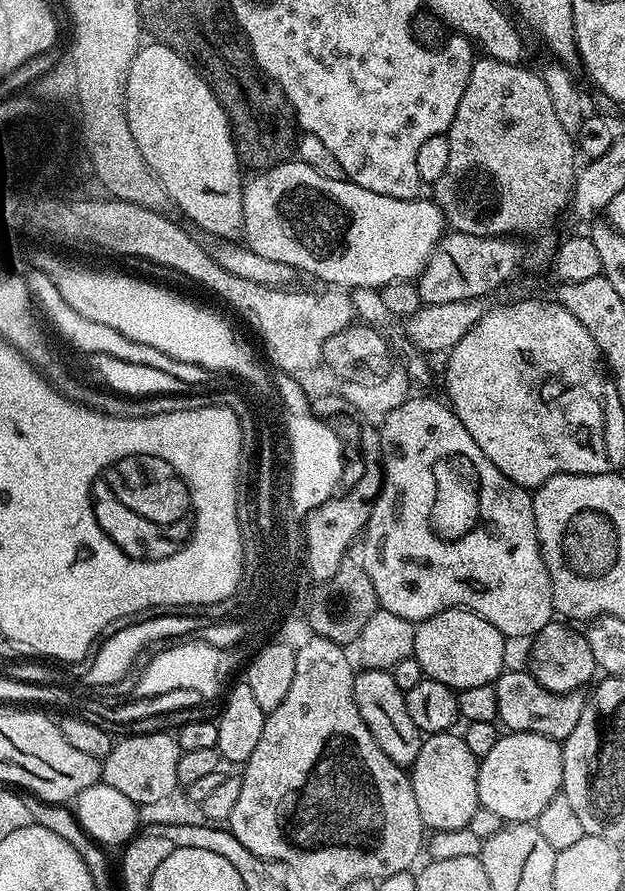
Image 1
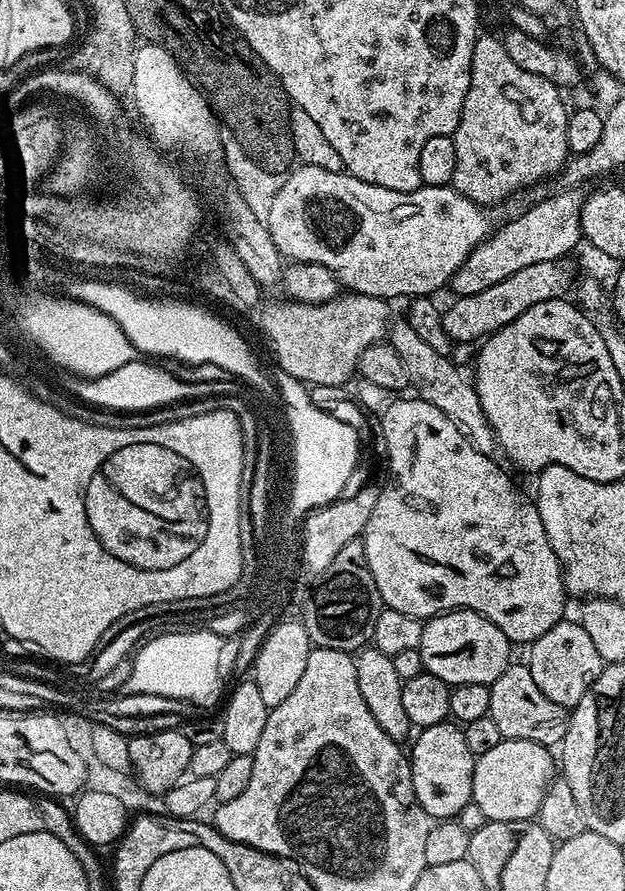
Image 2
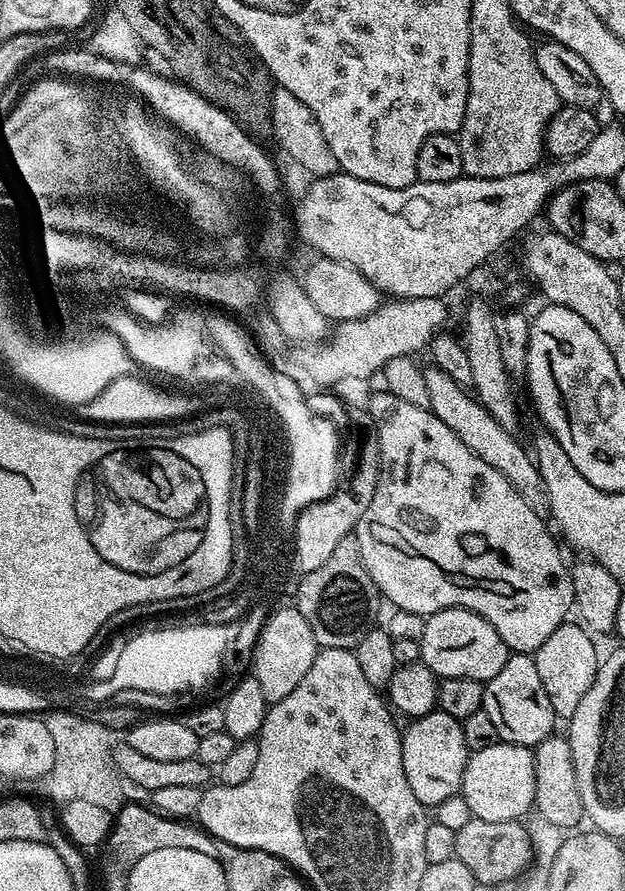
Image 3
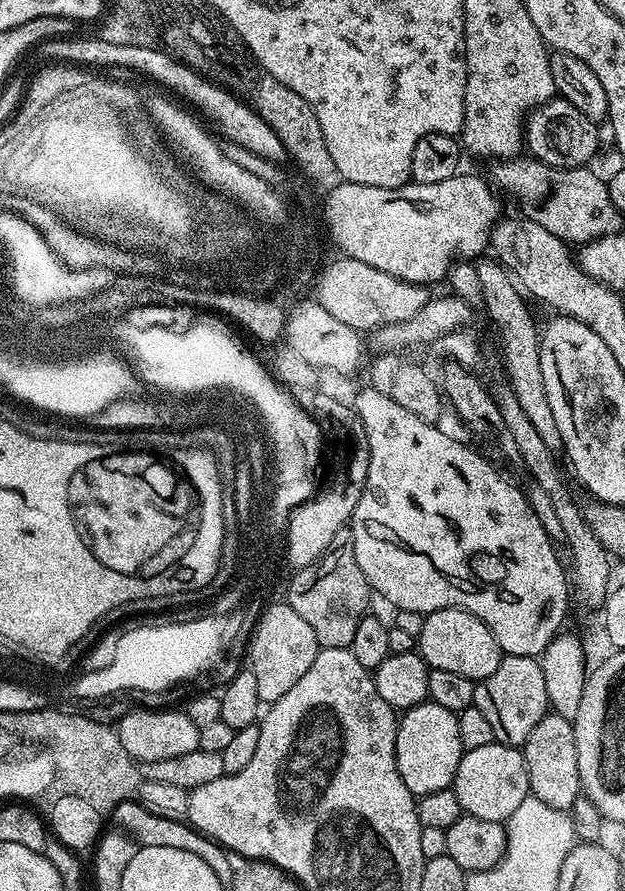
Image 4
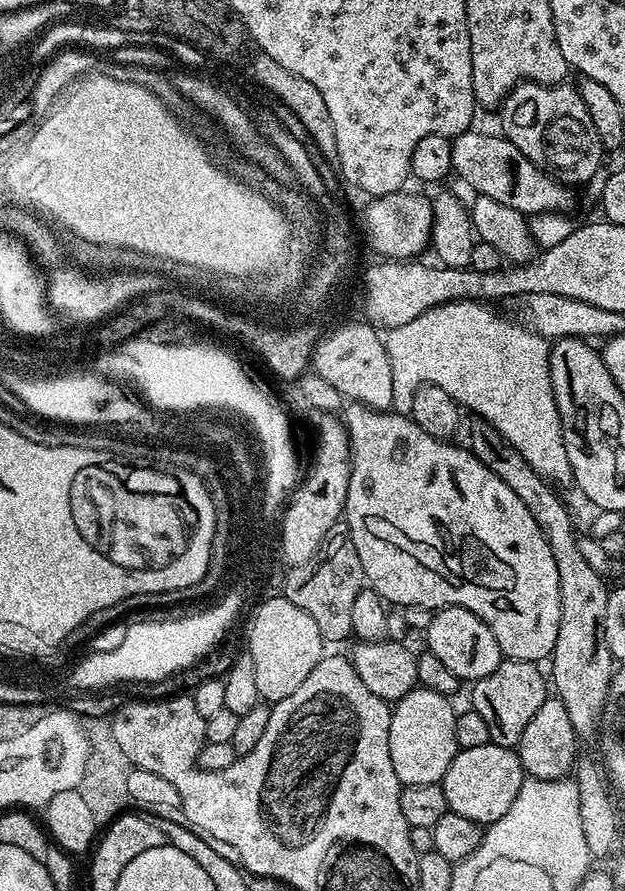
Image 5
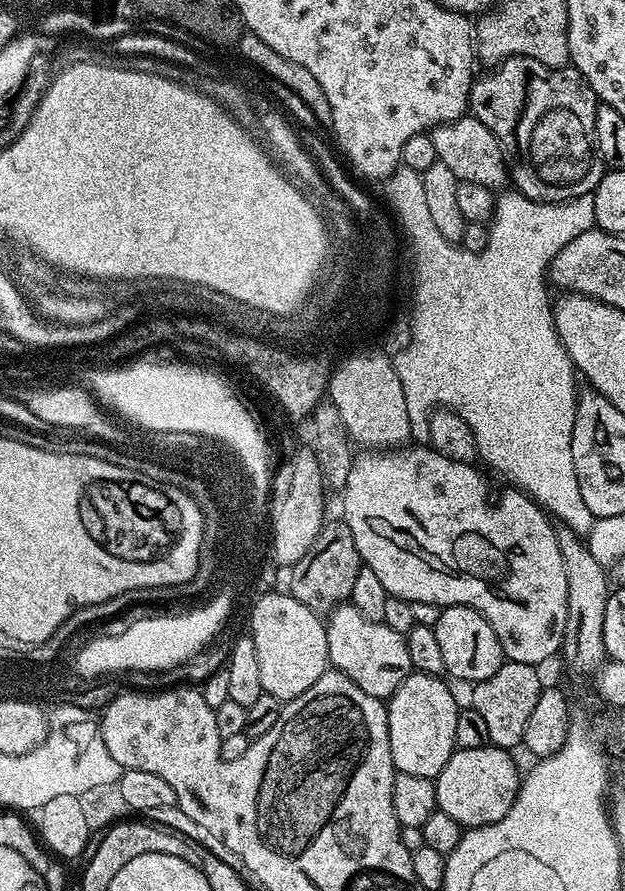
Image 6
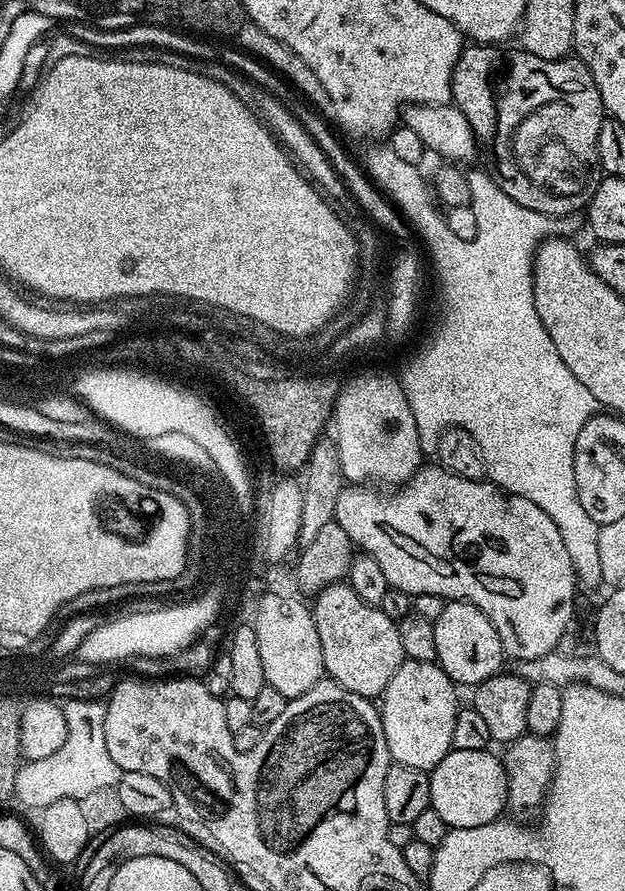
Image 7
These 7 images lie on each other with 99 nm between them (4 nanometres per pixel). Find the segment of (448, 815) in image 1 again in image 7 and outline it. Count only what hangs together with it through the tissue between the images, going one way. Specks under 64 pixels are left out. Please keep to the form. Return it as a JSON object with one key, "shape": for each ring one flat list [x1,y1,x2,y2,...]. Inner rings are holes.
{"shape":[[405,659,386,686,378,711,393,761,402,766,431,770,452,751,457,685,435,662]]}

